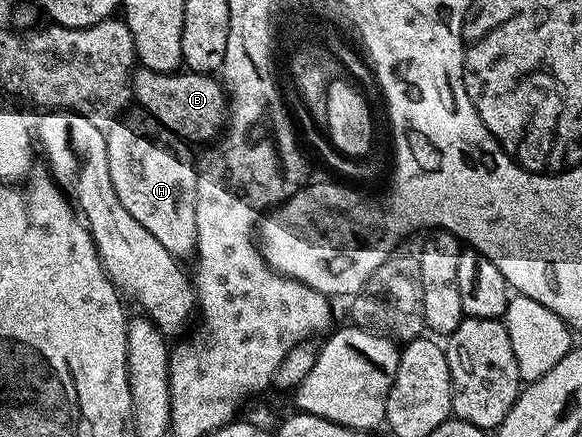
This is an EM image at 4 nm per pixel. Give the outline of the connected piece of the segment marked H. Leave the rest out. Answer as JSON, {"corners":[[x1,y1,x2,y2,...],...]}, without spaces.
{"corners":[[125,117,107,127,106,157,110,159,114,192,118,200,122,200,122,208,126,208,146,232,151,232,166,252,177,256,191,255,196,249,197,159,188,151,187,141,152,117,141,117]]}

